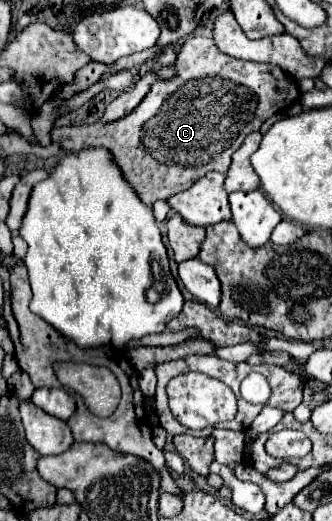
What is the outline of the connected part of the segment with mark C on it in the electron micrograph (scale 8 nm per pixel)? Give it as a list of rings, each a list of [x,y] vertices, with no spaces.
[[[192,36],[182,44],[174,70],[160,78],[156,86],[152,86],[152,90],[132,110],[132,114],[126,114],[108,124],[98,122],[72,128],[54,128],[52,140],[66,148],[66,152],[78,152],[86,146],[108,148],[122,168],[126,180],[138,192],[140,200],[152,206],[152,202],[156,200],[166,200],[176,192],[190,188],[198,178],[212,170],[226,174],[230,168],[230,156],[238,150],[242,140],[248,134],[256,132],[272,114],[294,104],[298,96],[298,86],[278,66],[232,58],[228,54],[222,54],[212,38]]]

